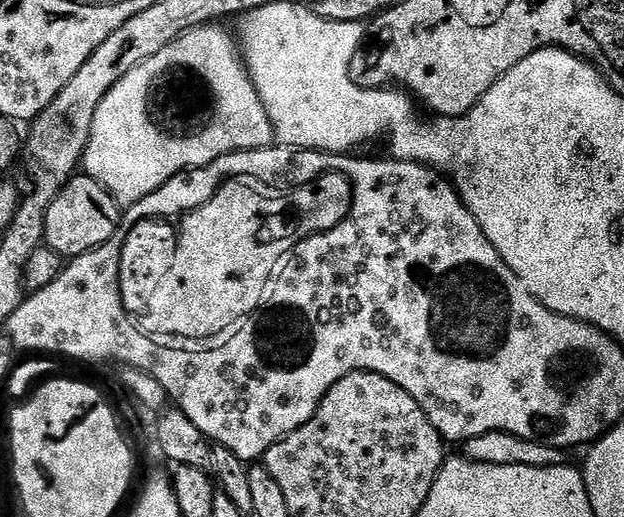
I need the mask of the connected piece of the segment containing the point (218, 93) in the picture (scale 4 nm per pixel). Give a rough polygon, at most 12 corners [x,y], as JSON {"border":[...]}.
{"border":[[223,26],[97,106],[81,168],[130,206],[271,123]]}

